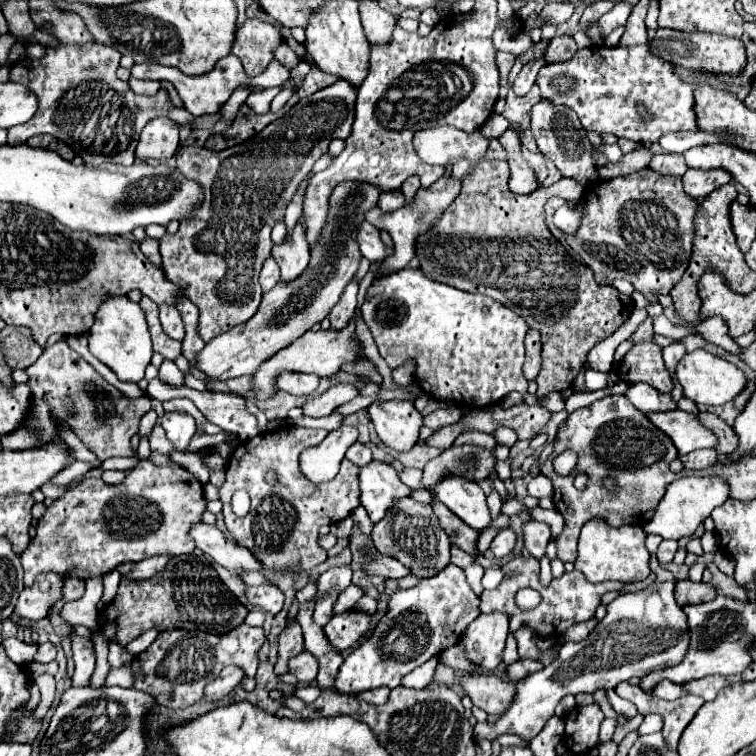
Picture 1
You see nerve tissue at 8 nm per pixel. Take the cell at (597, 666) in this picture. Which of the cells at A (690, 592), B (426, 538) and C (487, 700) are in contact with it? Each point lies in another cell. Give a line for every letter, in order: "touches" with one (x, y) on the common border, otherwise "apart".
A: touches (675, 597)
B: apart
C: touches (511, 699)

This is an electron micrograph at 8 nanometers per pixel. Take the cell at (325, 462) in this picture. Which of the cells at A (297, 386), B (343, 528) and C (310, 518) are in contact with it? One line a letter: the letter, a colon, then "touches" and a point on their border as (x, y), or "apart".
A: apart
B: apart
C: touches (306, 476)

